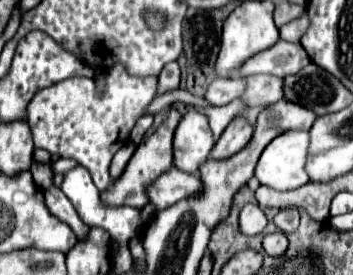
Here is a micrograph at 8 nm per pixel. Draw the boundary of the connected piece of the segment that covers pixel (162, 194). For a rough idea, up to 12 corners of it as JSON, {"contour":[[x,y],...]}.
{"contour":[[172,167],[150,185],[150,203],[162,211],[198,197],[198,173]]}

